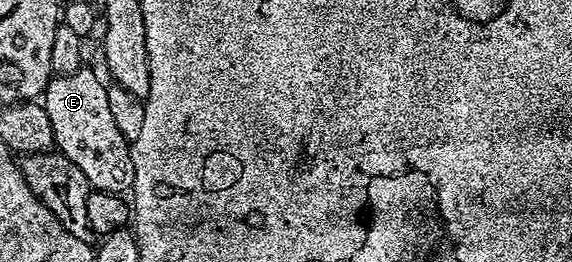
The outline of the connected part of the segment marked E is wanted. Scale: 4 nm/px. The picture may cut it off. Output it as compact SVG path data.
M80 69L68 75L55 75L47 82L47 89L41 96L41 102L45 113L49 113L49 125L53 125L55 147L59 154L69 157L69 161L73 161L73 165L77 165L77 169L85 173L89 185L94 190L123 195L130 192L133 185L133 157L130 142L122 136L116 122L113 121L107 88L108 84L102 83L93 72Z

